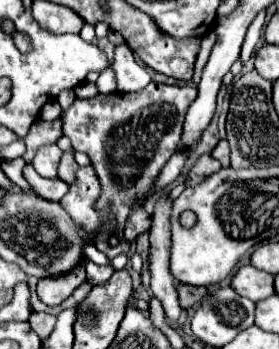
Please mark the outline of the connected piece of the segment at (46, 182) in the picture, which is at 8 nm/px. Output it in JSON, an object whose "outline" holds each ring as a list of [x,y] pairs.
{"outline":[[[31,164],[25,166],[23,176],[25,176],[25,180],[29,182],[34,191],[39,196],[47,198],[47,200],[59,202],[59,200],[63,198],[63,194],[67,194],[67,190],[69,190],[69,186],[67,186],[61,178],[55,178],[55,180],[43,178],[43,176],[39,176],[39,174],[35,172],[35,168],[33,168]]]}

